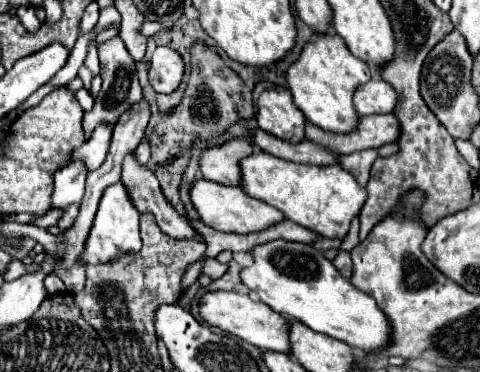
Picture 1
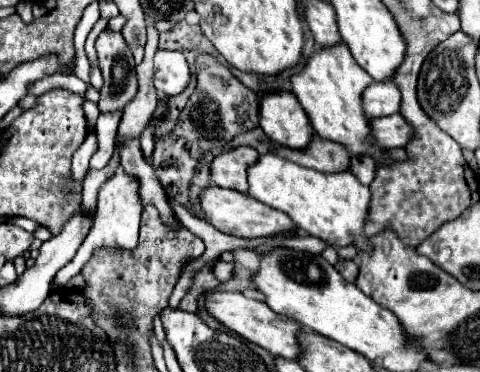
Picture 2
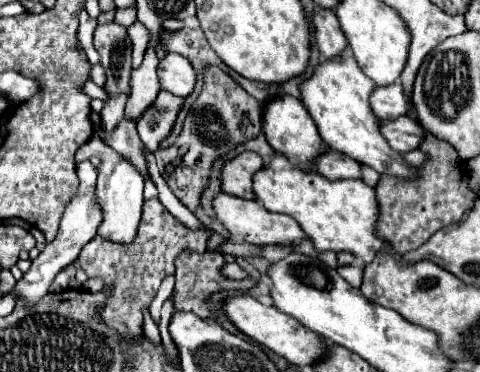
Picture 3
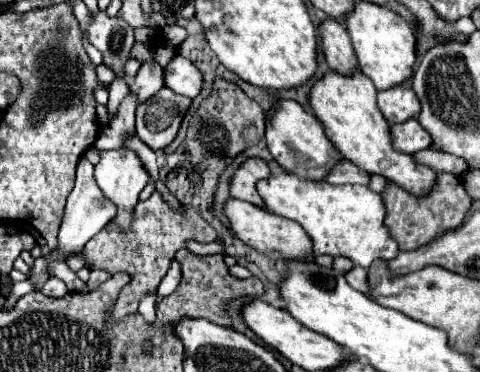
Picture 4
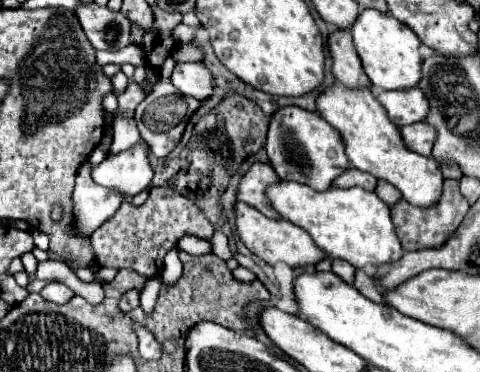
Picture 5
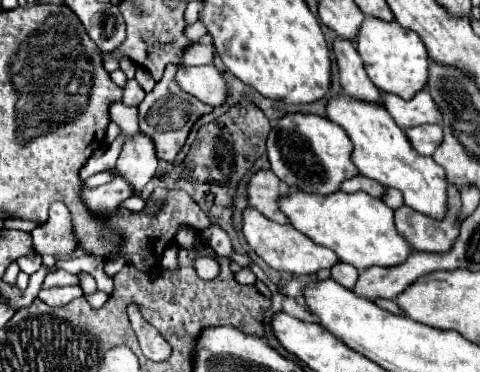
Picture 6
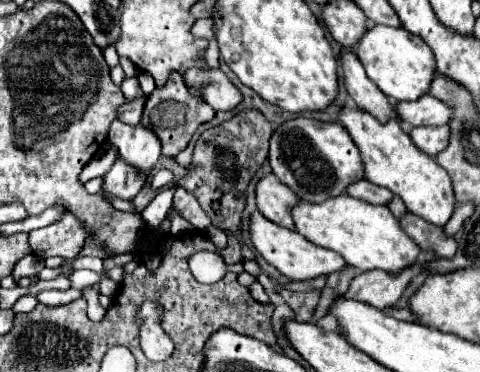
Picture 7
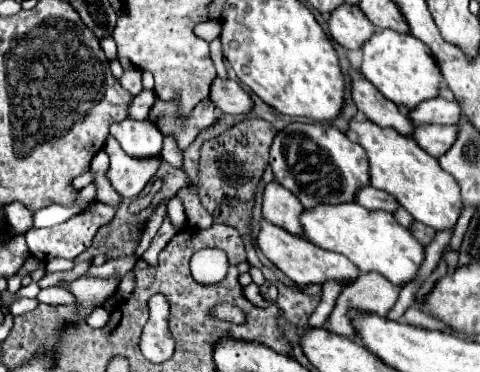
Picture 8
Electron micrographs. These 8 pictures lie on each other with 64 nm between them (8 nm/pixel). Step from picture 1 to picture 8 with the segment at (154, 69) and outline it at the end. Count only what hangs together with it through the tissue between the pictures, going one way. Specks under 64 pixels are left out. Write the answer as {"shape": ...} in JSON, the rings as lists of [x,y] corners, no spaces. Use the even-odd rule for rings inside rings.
{"shape":[[[214,78],[210,84],[210,100],[224,114],[248,114],[252,110],[250,96],[234,80]]]}

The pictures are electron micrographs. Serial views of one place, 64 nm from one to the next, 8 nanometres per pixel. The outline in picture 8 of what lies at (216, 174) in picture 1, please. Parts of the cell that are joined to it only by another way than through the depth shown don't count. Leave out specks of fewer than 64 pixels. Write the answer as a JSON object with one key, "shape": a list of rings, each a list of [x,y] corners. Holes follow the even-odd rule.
{"shape":[[[278,182],[266,184],[262,194],[262,214],[268,222],[288,230],[290,234],[302,236],[298,222],[302,210],[304,206],[300,204],[300,200],[296,200],[296,196],[292,196],[292,192],[288,192],[284,186],[280,186]]]}

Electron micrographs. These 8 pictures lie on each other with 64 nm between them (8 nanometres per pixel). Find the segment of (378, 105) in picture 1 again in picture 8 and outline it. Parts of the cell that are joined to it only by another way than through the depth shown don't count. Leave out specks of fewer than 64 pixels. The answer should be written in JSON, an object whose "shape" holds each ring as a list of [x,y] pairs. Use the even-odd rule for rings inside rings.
{"shape":[[[438,96],[436,100],[424,100],[420,108],[408,110],[408,118],[418,124],[456,124],[460,118],[460,106],[456,100]]]}

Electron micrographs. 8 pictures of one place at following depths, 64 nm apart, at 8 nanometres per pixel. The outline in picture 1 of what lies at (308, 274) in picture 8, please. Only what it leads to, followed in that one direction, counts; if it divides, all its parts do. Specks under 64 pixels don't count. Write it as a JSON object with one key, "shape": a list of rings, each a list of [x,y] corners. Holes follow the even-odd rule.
{"shape":[[[206,178],[194,180],[190,186],[190,200],[200,216],[200,222],[206,226],[220,230],[220,232],[236,232],[236,234],[248,234],[256,230],[264,230],[280,220],[284,220],[284,214],[270,204],[250,198],[240,186],[222,186],[216,182],[210,182]]]}

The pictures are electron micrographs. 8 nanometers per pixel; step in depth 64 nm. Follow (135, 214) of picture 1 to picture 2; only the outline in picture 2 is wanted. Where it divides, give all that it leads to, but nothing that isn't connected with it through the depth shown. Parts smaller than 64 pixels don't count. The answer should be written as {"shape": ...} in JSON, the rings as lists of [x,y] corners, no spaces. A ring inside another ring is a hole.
{"shape":[[[122,168],[114,172],[114,176],[100,188],[98,192],[98,210],[92,222],[92,228],[76,252],[76,256],[56,274],[56,280],[60,280],[60,286],[64,286],[72,276],[76,276],[82,266],[94,256],[100,248],[120,248],[120,250],[132,250],[138,244],[138,226],[140,226],[140,198],[138,198],[138,180],[128,176]]]}

